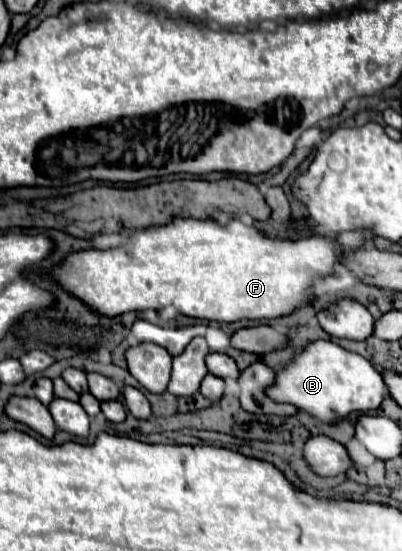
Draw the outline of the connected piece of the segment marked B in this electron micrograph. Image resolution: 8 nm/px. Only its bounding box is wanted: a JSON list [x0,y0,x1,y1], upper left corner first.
[269,340,385,422]

